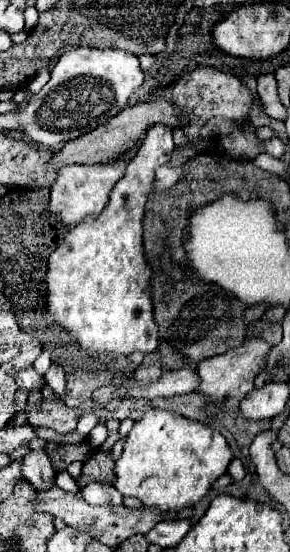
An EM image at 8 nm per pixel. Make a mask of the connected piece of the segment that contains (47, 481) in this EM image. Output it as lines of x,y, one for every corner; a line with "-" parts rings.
31,450
31,454
27,454
23,458
21,472
23,472
23,478
27,482
31,482
31,486
37,492
55,486
55,470
53,470
51,460
49,460
49,456
45,452

